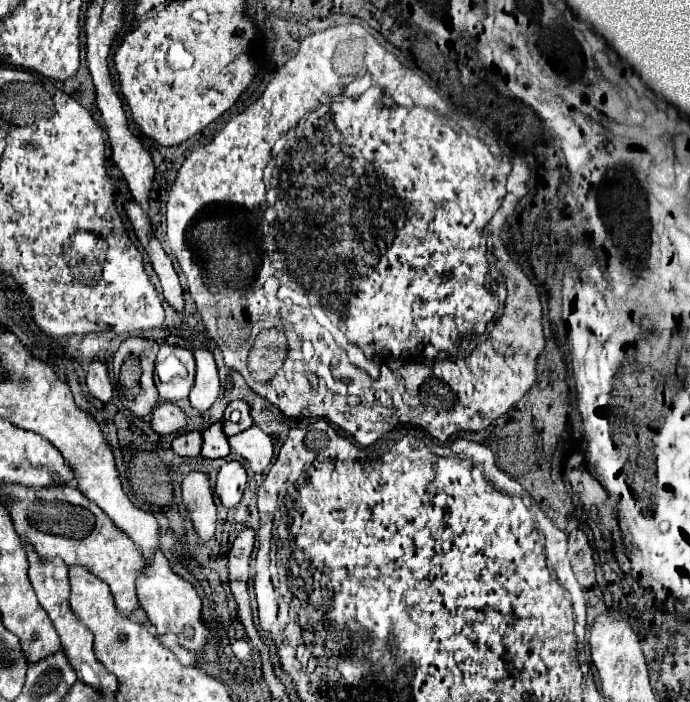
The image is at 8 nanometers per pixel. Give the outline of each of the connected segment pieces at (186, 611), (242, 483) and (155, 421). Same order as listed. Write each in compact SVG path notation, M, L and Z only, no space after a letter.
M156 552L152 562L146 562L146 568L138 578L138 598L150 622L158 628L160 634L174 634L182 648L198 654L204 652L206 642L210 638L210 630L208 626L204 626L202 620L202 600L190 582L182 580L170 570L168 560L162 552Z
M226 462L220 472L218 472L218 480L216 480L216 492L222 500L224 506L234 508L238 506L238 502L242 500L244 488L246 488L246 470L240 462Z
M162 402L152 412L152 428L156 434L174 434L186 428L186 414L174 402Z

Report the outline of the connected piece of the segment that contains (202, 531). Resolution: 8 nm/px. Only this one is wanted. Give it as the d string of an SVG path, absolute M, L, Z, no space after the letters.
M200 470L190 472L182 480L182 498L192 516L200 540L210 540L216 528L216 504L208 476Z

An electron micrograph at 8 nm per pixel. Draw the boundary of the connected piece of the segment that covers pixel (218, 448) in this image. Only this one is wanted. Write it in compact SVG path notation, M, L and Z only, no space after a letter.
M222 420L208 426L202 436L204 436L204 444L202 444L202 456L204 458L226 458L230 448L228 448L228 436L224 434L222 428Z

